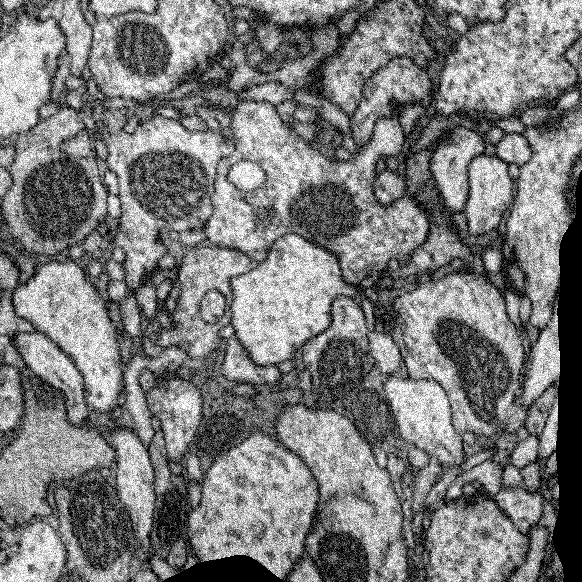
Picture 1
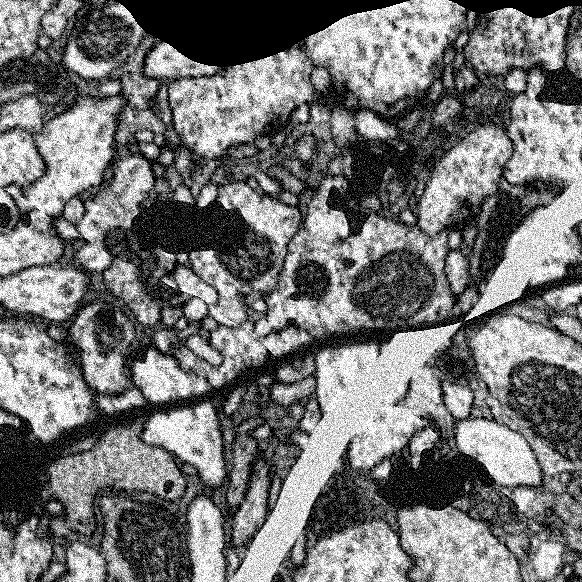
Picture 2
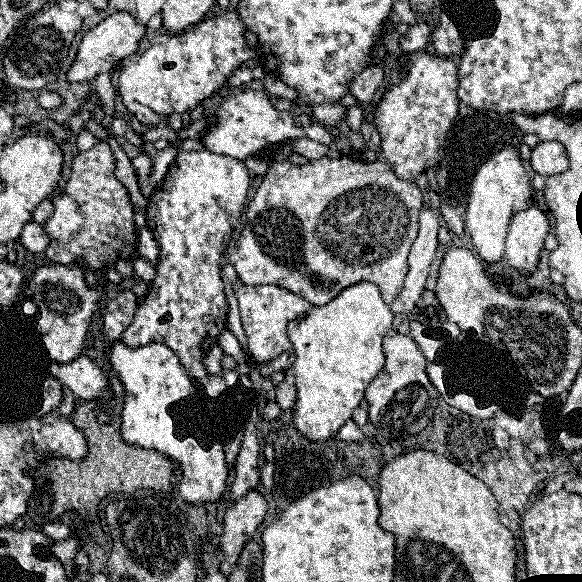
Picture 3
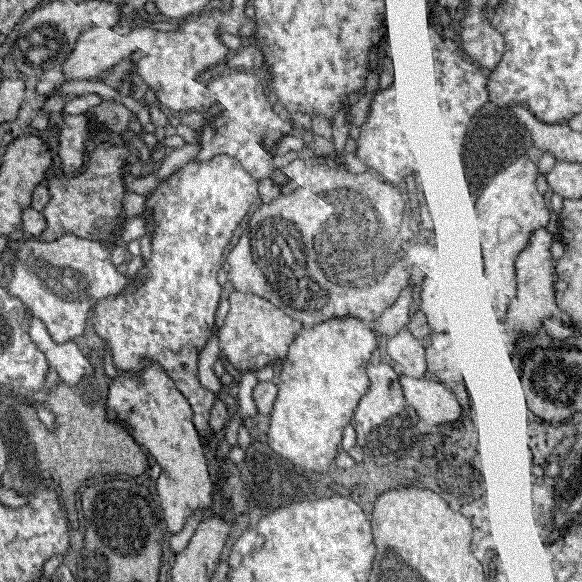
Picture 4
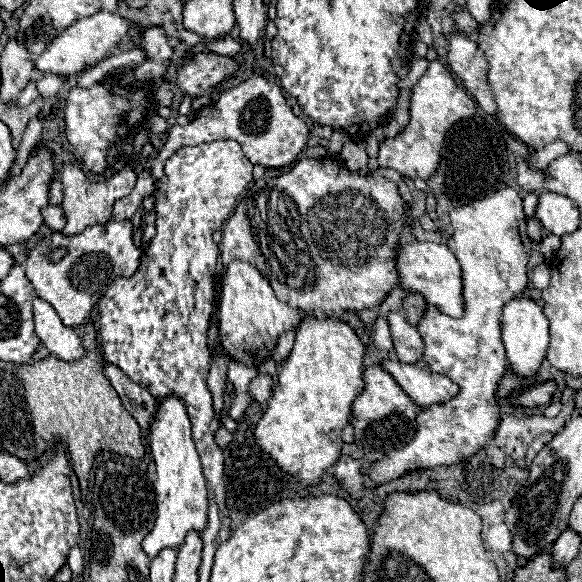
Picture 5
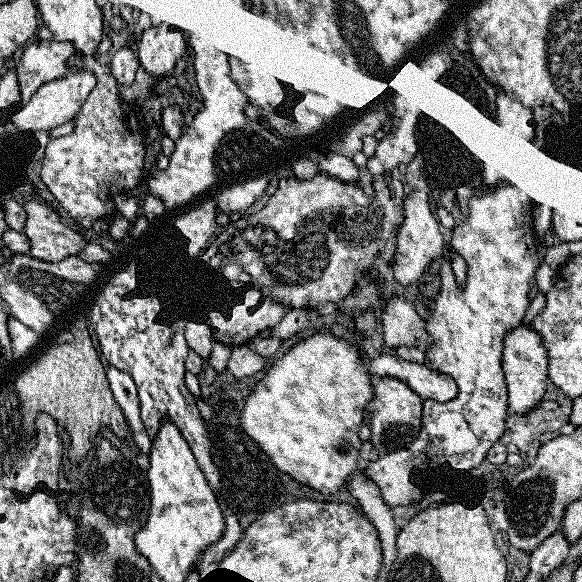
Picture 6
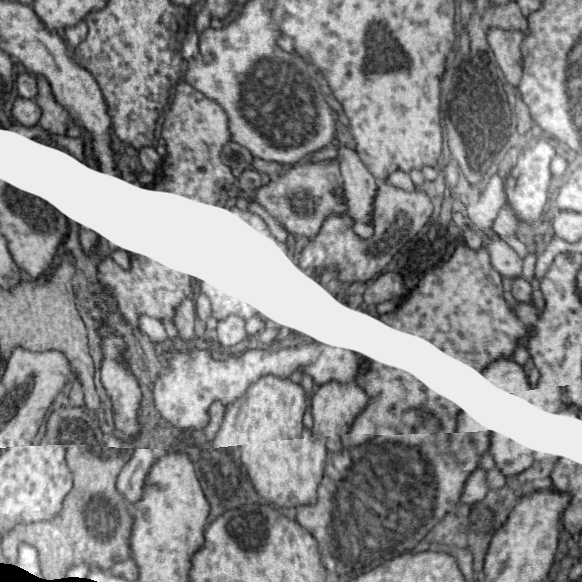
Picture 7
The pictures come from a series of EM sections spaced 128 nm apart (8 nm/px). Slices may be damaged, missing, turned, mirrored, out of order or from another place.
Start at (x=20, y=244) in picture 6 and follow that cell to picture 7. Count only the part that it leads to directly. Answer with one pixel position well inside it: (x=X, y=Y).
(x=26, y=112)

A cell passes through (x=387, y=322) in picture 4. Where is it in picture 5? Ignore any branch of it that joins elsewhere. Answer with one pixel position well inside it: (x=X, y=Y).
(x=382, y=341)

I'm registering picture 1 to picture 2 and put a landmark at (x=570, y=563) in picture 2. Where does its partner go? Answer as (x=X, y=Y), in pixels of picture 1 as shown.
(x=449, y=495)

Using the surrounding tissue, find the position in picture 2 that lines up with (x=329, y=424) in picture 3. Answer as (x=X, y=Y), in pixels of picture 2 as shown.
(x=369, y=468)

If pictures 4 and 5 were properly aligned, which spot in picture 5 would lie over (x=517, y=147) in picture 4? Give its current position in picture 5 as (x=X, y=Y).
(x=502, y=170)

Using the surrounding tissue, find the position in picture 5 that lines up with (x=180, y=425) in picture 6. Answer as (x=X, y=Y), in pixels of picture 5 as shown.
(x=193, y=436)

